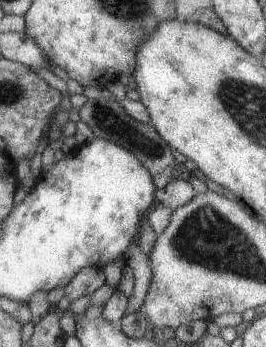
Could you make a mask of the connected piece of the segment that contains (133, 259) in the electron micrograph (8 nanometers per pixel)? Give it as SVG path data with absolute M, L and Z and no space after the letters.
M138 231L129 245L124 249L123 257L125 264L129 265L133 270L134 287L131 297L126 300L126 308L124 313L128 314L135 310L140 310L141 301L144 300L145 290L150 284L151 271L148 264L148 257L141 252L138 243Z

